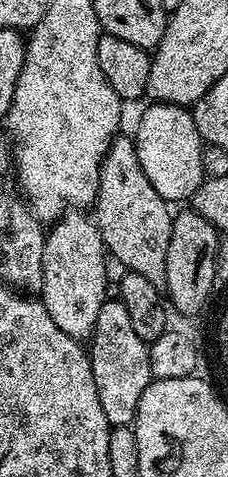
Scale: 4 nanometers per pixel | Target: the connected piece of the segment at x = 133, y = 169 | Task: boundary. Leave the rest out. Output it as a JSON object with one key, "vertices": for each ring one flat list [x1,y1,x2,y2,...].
{"vertices":[[115,136,102,159,94,219,107,252,120,259,129,272,143,275,162,291,167,283,167,253,174,215,169,202,163,200,144,175,133,140,122,136]]}

